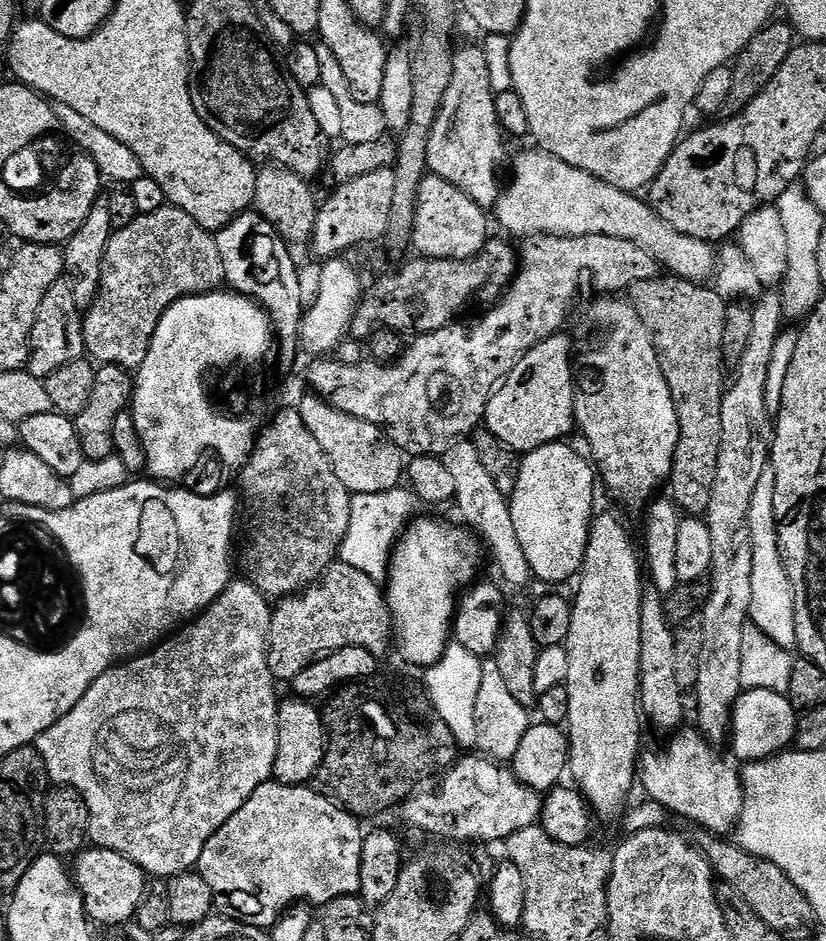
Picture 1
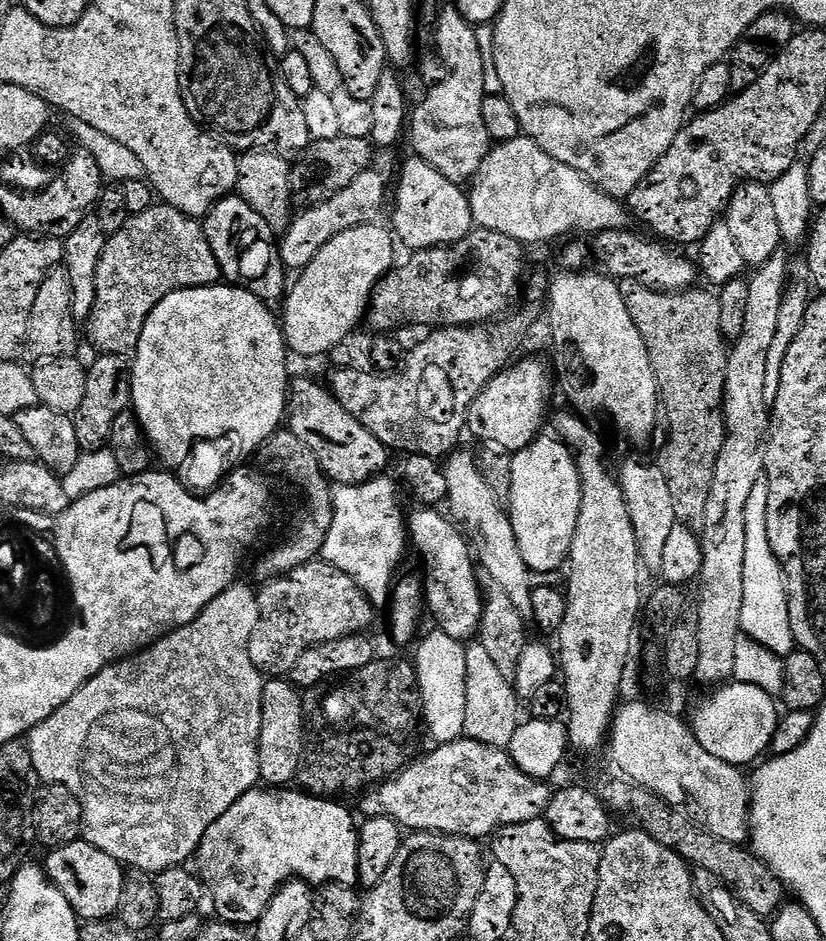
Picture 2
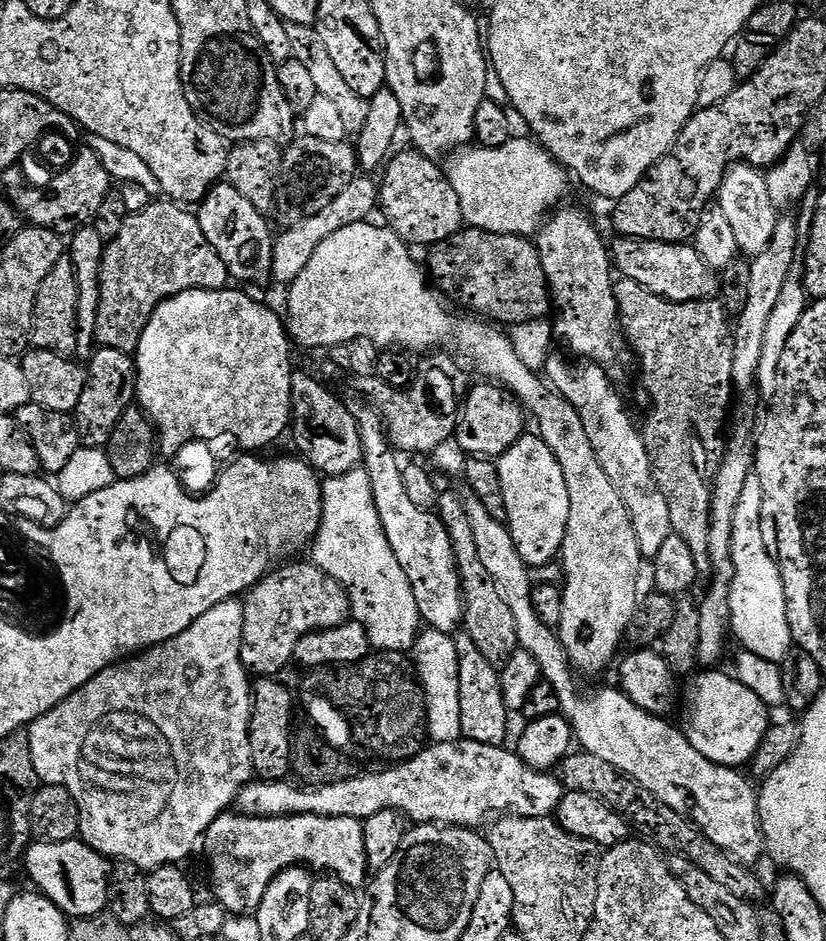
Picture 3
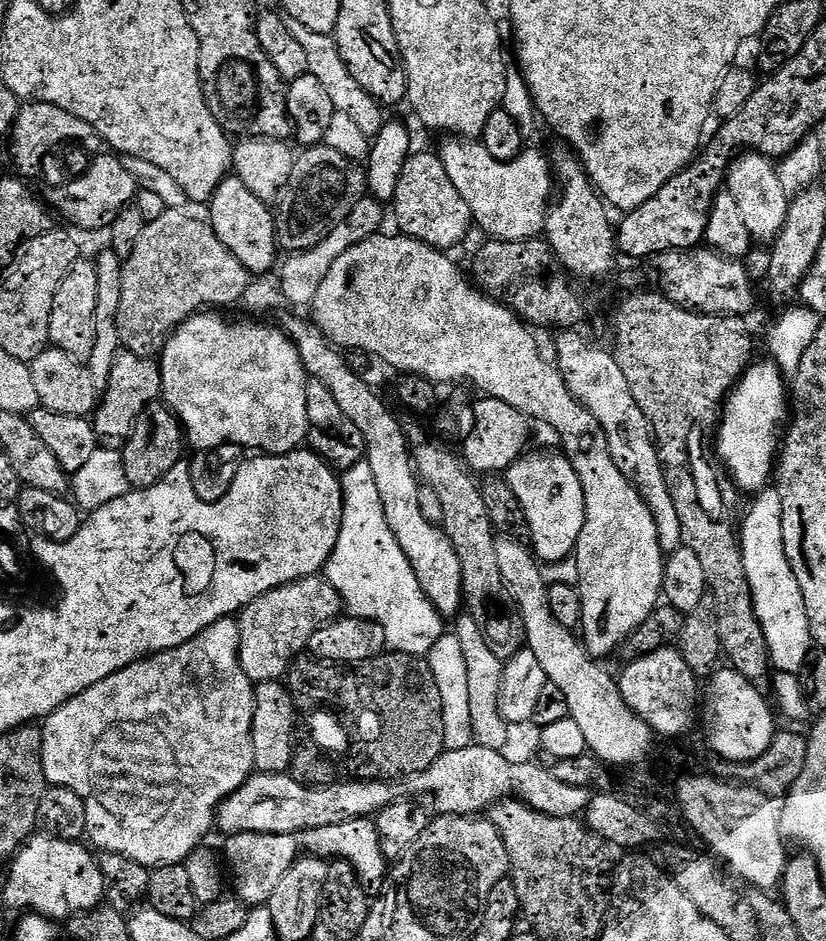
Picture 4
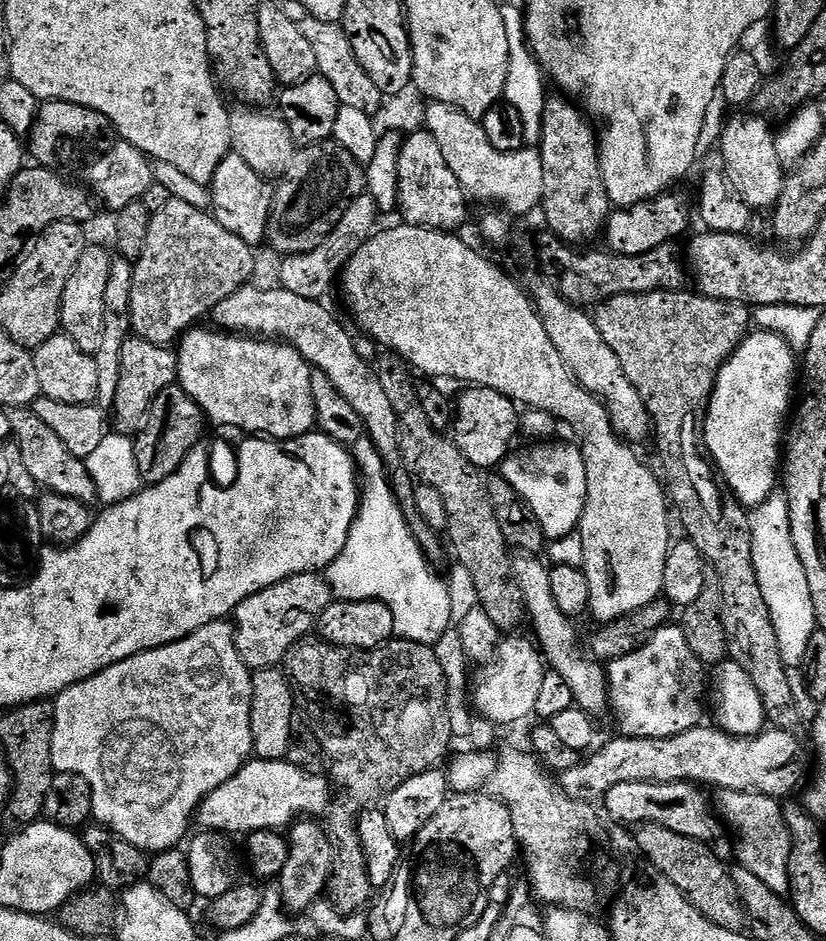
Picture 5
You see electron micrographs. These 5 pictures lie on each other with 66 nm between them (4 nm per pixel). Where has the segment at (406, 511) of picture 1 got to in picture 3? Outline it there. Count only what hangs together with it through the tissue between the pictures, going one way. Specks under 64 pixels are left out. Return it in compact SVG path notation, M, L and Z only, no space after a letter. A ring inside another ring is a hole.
M363 467L323 481L324 517L311 545L311 563L348 590L351 615L363 624L376 652L407 653L422 631L420 607L376 509L374 477Z

